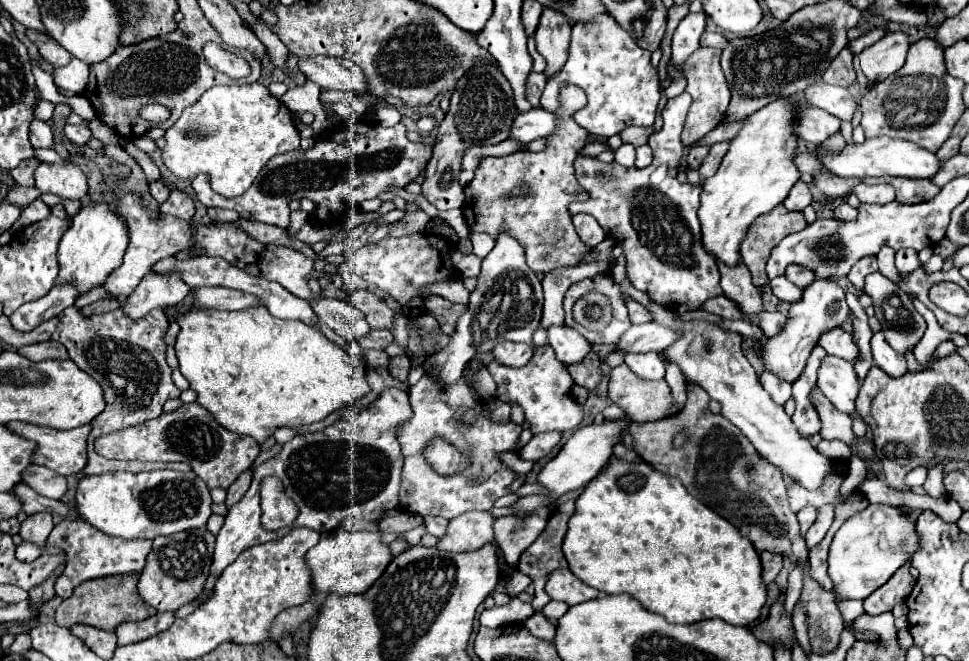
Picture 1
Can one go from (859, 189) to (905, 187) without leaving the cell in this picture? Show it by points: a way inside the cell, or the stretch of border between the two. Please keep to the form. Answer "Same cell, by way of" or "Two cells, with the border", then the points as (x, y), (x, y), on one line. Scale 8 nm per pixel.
Two cells, with the border (864, 181), (869, 185), (876, 185), (877, 183), (890, 183), (895, 188), (895, 199)

